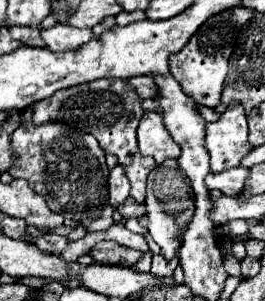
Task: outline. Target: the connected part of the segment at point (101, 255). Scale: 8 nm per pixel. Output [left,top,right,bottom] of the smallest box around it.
[91,242,143,264]

